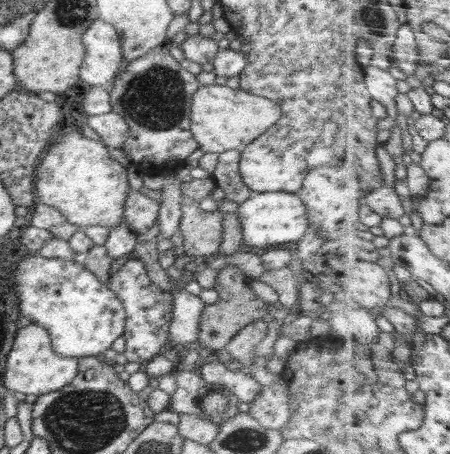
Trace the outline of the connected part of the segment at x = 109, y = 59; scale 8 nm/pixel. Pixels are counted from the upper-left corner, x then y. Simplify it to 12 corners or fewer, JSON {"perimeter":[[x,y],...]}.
{"perimeter":[[96,19],[86,30],[80,85],[104,87],[126,64],[121,37]]}

